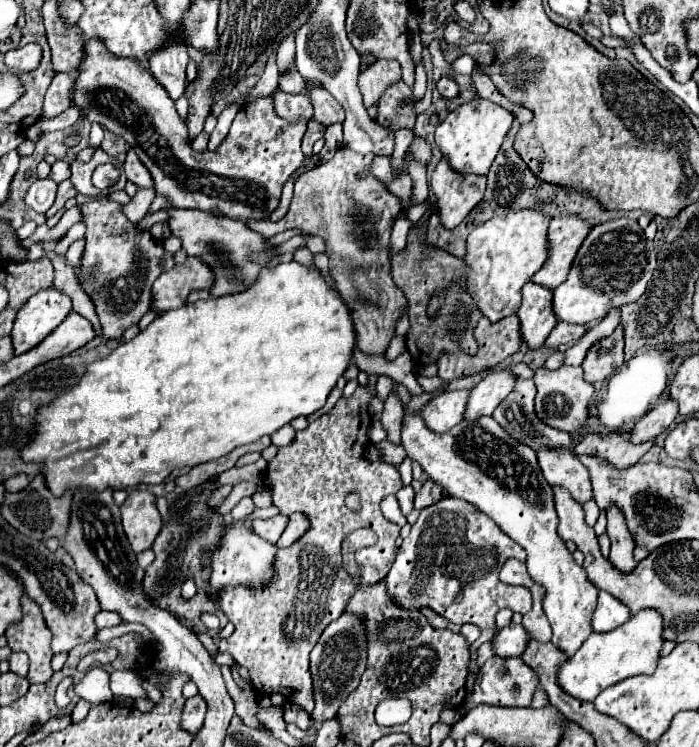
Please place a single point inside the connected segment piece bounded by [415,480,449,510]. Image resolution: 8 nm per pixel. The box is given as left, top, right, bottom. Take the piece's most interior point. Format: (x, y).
(429, 494)

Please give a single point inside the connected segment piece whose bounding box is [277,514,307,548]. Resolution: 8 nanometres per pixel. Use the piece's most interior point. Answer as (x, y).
(297, 525)

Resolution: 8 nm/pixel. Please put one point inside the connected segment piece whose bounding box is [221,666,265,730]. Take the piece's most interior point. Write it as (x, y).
(245, 702)

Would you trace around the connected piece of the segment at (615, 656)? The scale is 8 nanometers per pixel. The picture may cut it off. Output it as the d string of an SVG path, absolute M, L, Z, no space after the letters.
M641 610L635 618L611 632L593 632L569 660L557 666L557 684L569 696L583 702L593 702L597 694L601 694L607 686L621 682L623 678L631 678L635 674L653 674L657 668L659 650L663 646L661 632L663 618L655 610Z

